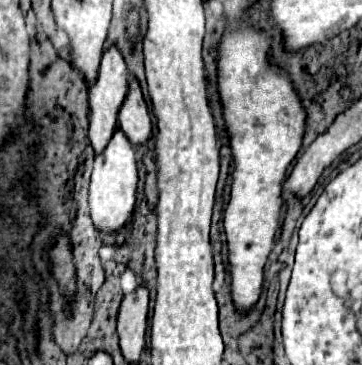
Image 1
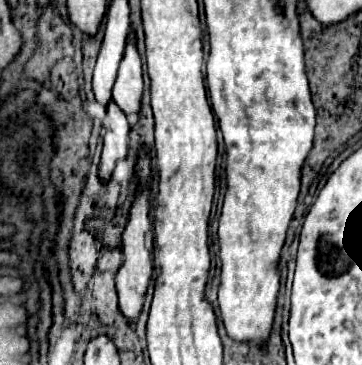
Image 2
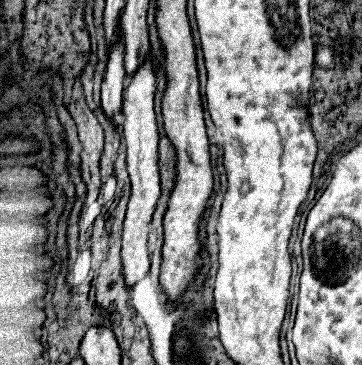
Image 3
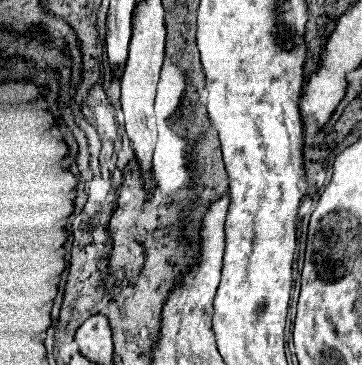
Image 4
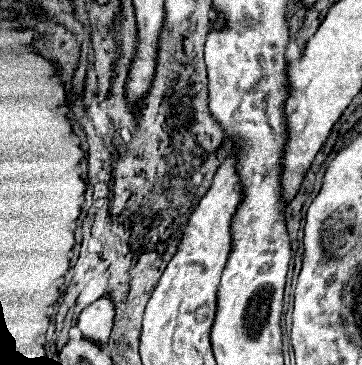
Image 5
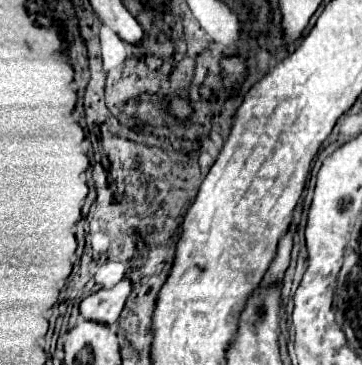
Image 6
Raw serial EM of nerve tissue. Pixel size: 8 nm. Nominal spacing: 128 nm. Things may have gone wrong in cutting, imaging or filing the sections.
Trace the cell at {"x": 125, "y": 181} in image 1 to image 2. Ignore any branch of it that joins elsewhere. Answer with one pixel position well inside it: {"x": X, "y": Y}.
{"x": 117, "y": 128}

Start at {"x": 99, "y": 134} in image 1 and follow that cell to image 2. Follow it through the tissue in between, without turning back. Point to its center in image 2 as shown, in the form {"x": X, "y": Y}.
{"x": 117, "y": 20}

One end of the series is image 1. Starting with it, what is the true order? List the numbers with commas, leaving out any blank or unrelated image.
1, 2, 3, 4, 5, 6

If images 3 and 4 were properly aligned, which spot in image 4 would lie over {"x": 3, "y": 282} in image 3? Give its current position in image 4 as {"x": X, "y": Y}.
{"x": 3, "y": 282}

